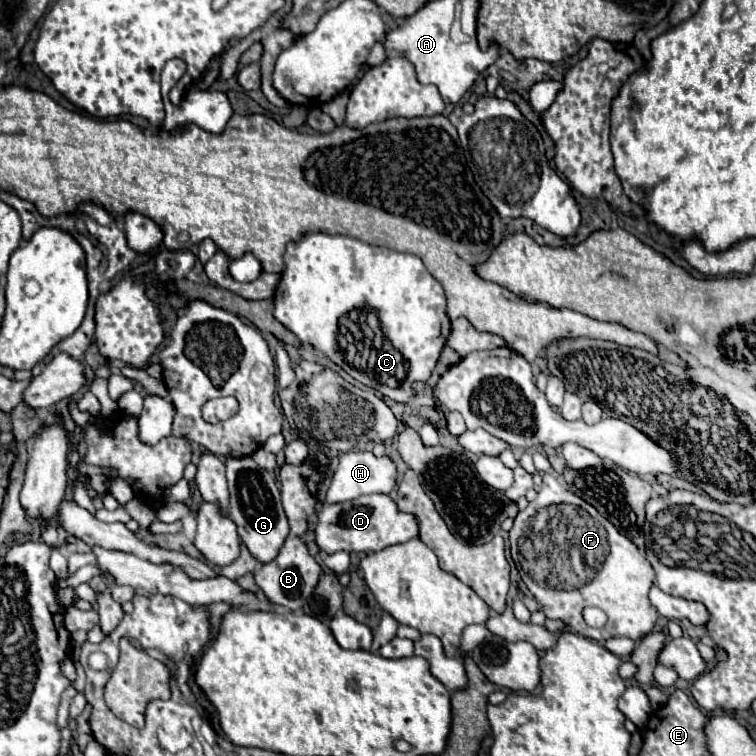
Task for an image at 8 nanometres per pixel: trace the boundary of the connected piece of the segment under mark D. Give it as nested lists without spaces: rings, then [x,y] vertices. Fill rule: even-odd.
[[[368,494],[350,502],[322,506],[316,524],[316,542],[322,552],[376,552],[386,546],[406,542],[418,536],[418,520],[408,512],[400,512],[388,494]]]

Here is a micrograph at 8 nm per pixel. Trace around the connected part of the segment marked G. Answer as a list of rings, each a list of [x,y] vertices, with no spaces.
[[[250,456],[228,458],[226,476],[230,488],[230,518],[238,526],[238,534],[258,562],[270,562],[276,558],[280,546],[288,536],[288,520],[282,510],[280,490],[276,486],[274,472],[260,468]]]

